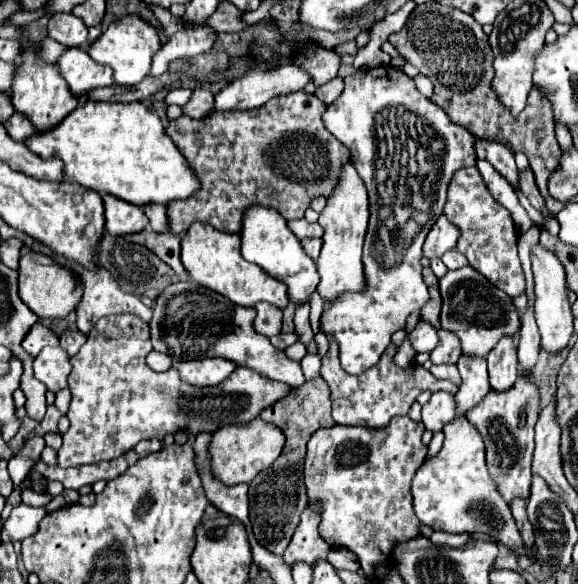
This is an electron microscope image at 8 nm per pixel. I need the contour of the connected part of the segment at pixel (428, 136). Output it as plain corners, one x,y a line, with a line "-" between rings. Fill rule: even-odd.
366,69
344,77
344,83
342,95
326,109
322,121
350,149
350,161
368,189
372,215
362,255
366,287
358,293
338,295
322,313
320,331
338,341
342,369
358,375
378,363
390,345
390,337
404,329
408,315
430,301
428,287
422,281
422,245
430,227
444,213
446,191
454,171
476,165
476,137
458,127
436,103
420,95
416,83
400,69
-
412,129
418,137
418,149
428,151
428,173
422,167
418,171
388,169
384,159
388,151
378,147
376,131
398,131
398,137
406,137

